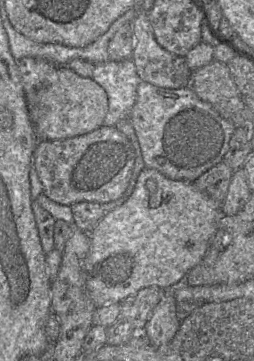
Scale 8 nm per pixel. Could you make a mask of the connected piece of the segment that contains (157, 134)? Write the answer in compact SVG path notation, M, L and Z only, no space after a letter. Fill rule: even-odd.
M141 81L130 120L140 145L145 167L153 168L172 180L194 182L204 172L224 160L230 139L237 126L223 117L211 104L203 101L191 86L163 88Z

